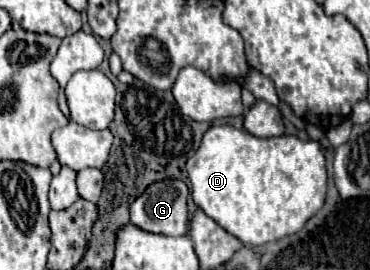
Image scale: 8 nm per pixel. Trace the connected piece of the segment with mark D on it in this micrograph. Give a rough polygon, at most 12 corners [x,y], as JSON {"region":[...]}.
{"region":[[212,125],[186,163],[196,207],[248,247],[326,197],[310,135]]}

